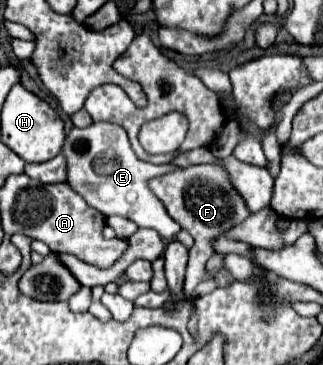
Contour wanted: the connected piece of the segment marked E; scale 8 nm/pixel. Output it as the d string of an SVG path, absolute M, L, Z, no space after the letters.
M92 123L84 129L74 127L64 141L62 153L68 161L68 183L86 199L90 207L98 209L106 217L120 215L134 221L138 227L152 227L166 241L176 239L180 225L166 213L164 205L148 189L150 177L170 173L178 169L176 165L152 165L138 159L130 147L126 131L114 123Z

